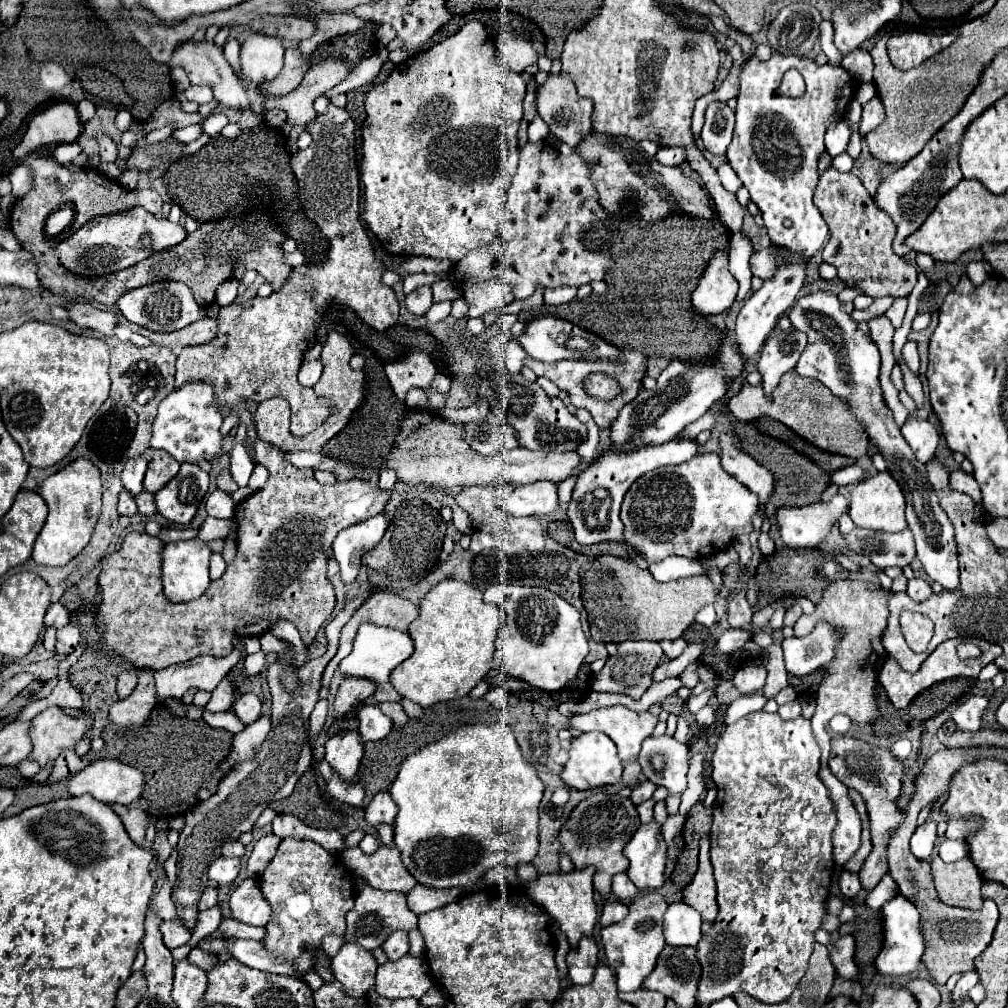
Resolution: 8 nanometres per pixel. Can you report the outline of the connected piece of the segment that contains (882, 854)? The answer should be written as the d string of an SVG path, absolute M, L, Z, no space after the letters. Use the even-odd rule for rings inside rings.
M836 735L832 737L832 751L828 765L832 773L846 785L856 789L868 807L868 817L870 817L870 833L872 833L872 853L868 855L864 867L860 869L860 881L864 889L874 889L880 879L888 873L888 859L886 859L886 847L890 841L890 835L894 829L900 827L902 819L902 809L898 807L898 797L902 793L902 773L904 773L904 763L896 759L888 747L872 745L856 737L848 735Z

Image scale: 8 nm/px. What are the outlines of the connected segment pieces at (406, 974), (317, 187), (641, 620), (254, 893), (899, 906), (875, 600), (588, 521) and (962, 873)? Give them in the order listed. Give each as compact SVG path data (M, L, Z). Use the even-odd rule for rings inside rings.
M404 955L398 961L386 961L376 973L376 991L386 999L420 999L430 987L432 975L424 957Z
M330 105L328 115L318 115L307 125L307 131L312 133L312 145L304 151L298 151L290 159L290 167L298 181L298 197L304 203L304 211L308 219L312 219L318 229L324 229L324 237L328 239L328 251L322 255L320 261L300 265L294 271L298 273L294 281L284 283L280 291L274 291L268 297L254 297L244 305L228 305L220 307L218 313L218 331L216 337L204 345L184 347L176 359L176 381L174 387L182 387L190 381L204 381L214 387L214 399L218 407L236 407L242 401L262 403L270 397L284 397L290 401L292 407L292 425L290 433L294 437L304 437L320 427L328 415L334 413L334 407L328 399L316 397L314 389L302 387L298 383L298 371L304 361L304 351L316 343L316 331L326 307L336 301L348 305L364 323L370 327L384 331L398 321L398 301L392 287L382 283L382 263L376 261L376 251L364 231L360 221L360 181L356 169L356 151L354 151L354 121L346 113L346 109L336 109Z
M600 555L586 561L584 567L580 567L580 579L582 603L590 621L590 635L600 643L622 643L624 639L678 639L694 621L700 607L714 603L718 595L708 575L660 583L648 569L640 569L628 559L624 579L624 559L614 555Z
M246 879L228 901L232 917L248 925L266 925L270 921L270 903L264 899L258 883Z
M896 895L882 907L882 915L884 915L884 947L876 959L878 971L882 975L890 975L890 977L912 975L918 969L922 955L924 955L920 913L908 899L904 899L902 895Z
M844 579L834 581L826 591L822 601L816 605L812 615L802 615L794 625L794 635L806 635L818 623L818 619L828 619L836 627L844 627L846 635L840 641L840 653L832 663L826 665L826 679L820 683L816 693L816 711L812 715L812 731L822 743L822 729L826 721L830 721L836 713L848 715L854 723L866 725L872 723L878 715L878 707L874 701L874 685L876 675L880 671L880 663L886 659L884 647L880 643L880 631L884 631L884 623L890 615L888 611L888 595L890 591L880 589L872 591L864 581Z
M670 441L658 447L644 447L638 451L632 451L632 455L608 455L604 453L600 457L600 463L596 467L588 467L588 471L582 471L576 477L576 485L572 489L572 499L568 503L568 519L574 529L574 537L582 545L602 543L602 541L618 541L626 543L624 525L620 521L620 503L624 499L624 493L628 487L644 473L654 471L656 467L664 465L678 465L694 455L700 453L700 445L696 441Z
M936 857L932 861L932 873L938 897L944 903L966 909L982 907L982 897L980 897L982 879L968 857L956 863L944 863L940 857Z

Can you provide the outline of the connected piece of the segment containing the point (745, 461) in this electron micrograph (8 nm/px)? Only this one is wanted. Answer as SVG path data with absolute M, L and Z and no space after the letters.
M732 431L720 433L720 463L722 463L722 469L728 471L728 475L732 475L734 479L740 479L766 505L770 501L772 493L774 493L772 473L768 469L764 469L762 465L758 465L752 457L742 453L734 443L736 441L734 441Z

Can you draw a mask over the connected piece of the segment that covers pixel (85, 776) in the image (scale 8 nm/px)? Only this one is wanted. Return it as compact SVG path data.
M104 759L88 763L82 771L74 773L66 781L66 789L72 797L92 795L102 803L128 805L140 797L144 781L140 771L128 767L116 759Z

